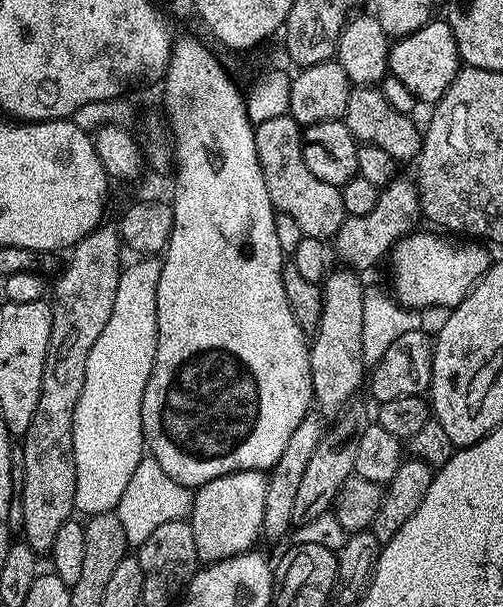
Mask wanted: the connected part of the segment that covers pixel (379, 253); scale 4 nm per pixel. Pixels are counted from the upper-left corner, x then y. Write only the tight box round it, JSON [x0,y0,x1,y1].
[332,176,420,272]

